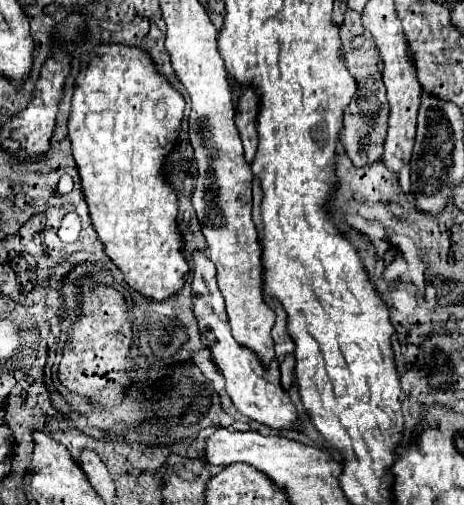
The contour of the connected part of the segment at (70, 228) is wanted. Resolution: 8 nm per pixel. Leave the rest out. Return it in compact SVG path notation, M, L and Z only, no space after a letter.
M67 213L59 227L59 239L63 243L75 243L81 233L81 217L77 213Z

